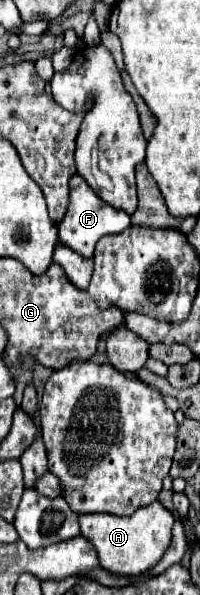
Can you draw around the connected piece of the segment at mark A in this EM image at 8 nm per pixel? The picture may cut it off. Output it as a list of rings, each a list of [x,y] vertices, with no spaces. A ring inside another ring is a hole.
[[[158,500],[140,508],[132,516],[114,516],[114,514],[90,514],[80,516],[80,536],[84,536],[96,550],[98,562],[104,570],[112,574],[136,576],[152,568],[162,554],[166,552],[172,538],[174,516]]]

